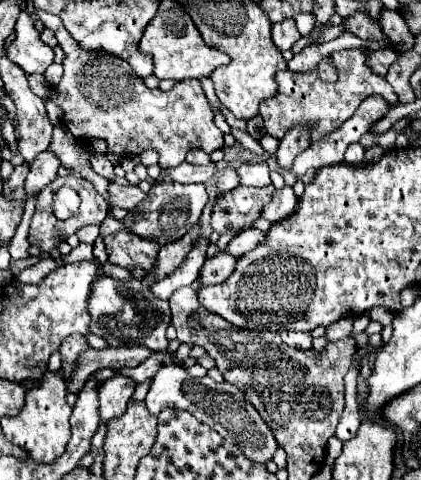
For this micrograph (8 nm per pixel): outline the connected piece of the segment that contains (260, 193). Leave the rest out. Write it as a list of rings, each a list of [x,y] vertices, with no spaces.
[[[268,185],[264,189],[236,187],[224,193],[214,203],[210,221],[212,229],[220,235],[228,232],[228,229],[248,229],[250,223],[260,217],[260,209],[270,201],[272,193],[274,185]]]

